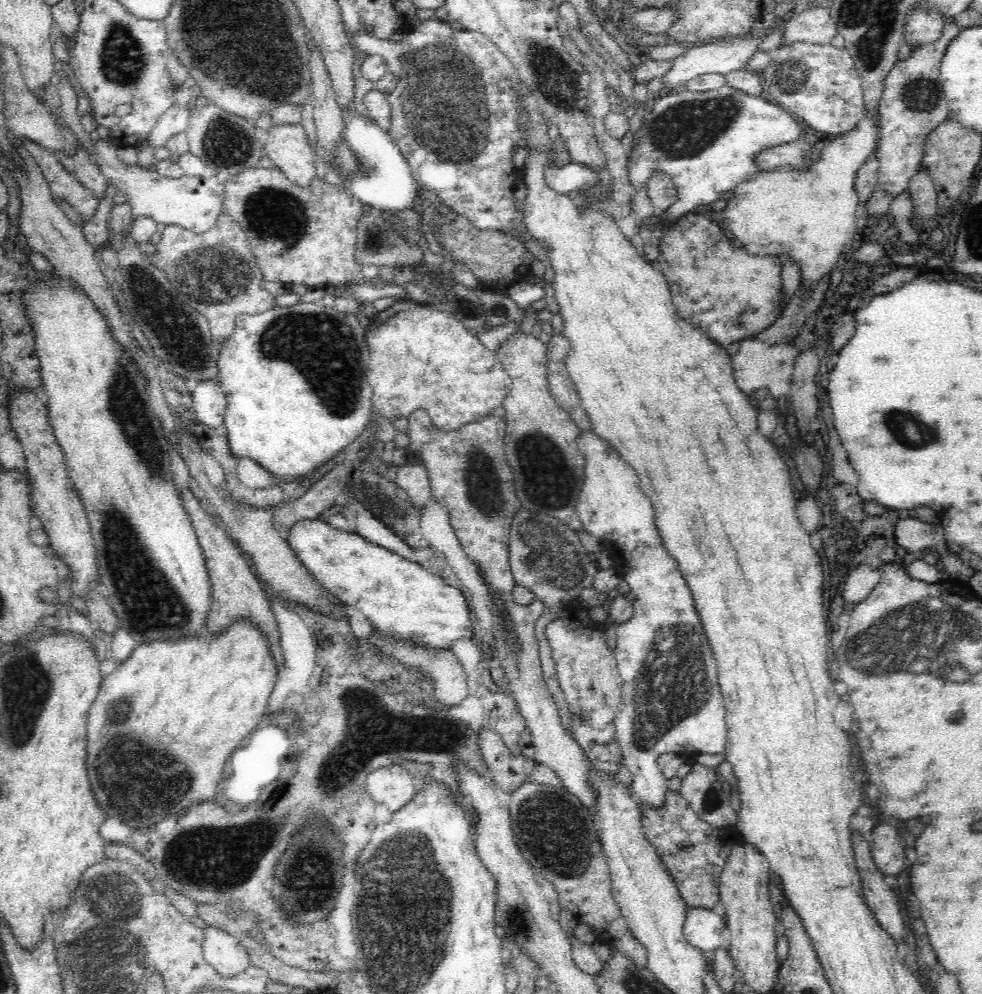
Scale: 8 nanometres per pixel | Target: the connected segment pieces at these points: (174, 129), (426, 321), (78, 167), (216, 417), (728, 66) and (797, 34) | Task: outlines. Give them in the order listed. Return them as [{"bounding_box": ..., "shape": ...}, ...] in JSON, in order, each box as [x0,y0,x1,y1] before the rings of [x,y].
[{"bounding_box":[143,105,191,152],"shape":[[[172,105],[160,116],[143,144],[148,145],[154,152],[159,148],[166,148],[167,142],[172,136],[185,132],[191,115],[190,109],[191,106],[180,108],[180,106]]]},{"bounding_box":[365,300,511,433],"shape":[[[410,300],[396,301],[393,305],[386,308],[385,311],[377,312],[370,318],[370,322],[365,328],[365,341],[367,342],[369,352],[369,371],[366,374],[366,381],[368,381],[370,388],[373,389],[372,415],[368,418],[372,423],[387,419],[393,424],[394,420],[400,419],[401,416],[402,418],[410,418],[414,412],[425,410],[427,416],[431,419],[432,425],[436,429],[444,433],[456,432],[462,426],[469,425],[470,422],[478,422],[479,420],[484,420],[484,418],[492,416],[495,409],[500,407],[504,408],[504,400],[510,394],[511,378],[506,374],[505,369],[502,368],[501,363],[497,360],[497,356],[494,356],[494,353],[482,345],[475,333],[472,333],[470,329],[466,328],[464,323],[455,317],[455,313],[450,308],[444,307],[440,303],[426,305]]]},{"bounding_box":[71,150,108,200],"shape":[[[78,150],[71,162],[74,166],[74,178],[91,193],[94,193],[96,199],[101,200],[108,180],[103,175],[103,172],[98,170],[98,165],[93,161],[92,156],[88,156],[84,150]]]},{"bounding_box":[192,380,225,430],"shape":[[[214,380],[199,382],[192,392],[192,398],[197,418],[205,426],[215,430],[225,424],[225,395]]]},{"bounding_box":[660,36,761,91],"shape":[[[746,36],[730,37],[721,40],[705,42],[701,46],[690,46],[687,52],[680,54],[677,58],[671,61],[671,68],[666,70],[660,81],[664,86],[665,91],[676,91],[676,88],[686,85],[688,80],[702,76],[702,74],[728,74],[734,70],[743,69],[744,65],[750,57],[757,52],[758,44],[761,42],[760,37]]]},{"bounding_box":[780,8,838,45],"shape":[[[811,8],[794,15],[788,21],[780,22],[784,30],[782,32],[782,44],[791,45],[799,42],[812,44],[828,44],[838,34],[836,23],[831,19],[828,8]]]}]

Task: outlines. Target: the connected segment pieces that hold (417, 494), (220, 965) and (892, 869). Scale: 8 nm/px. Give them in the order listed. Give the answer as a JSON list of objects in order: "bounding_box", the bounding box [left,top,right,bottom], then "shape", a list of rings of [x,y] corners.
[{"bounding_box":[394,462,433,511],"shape":[[[407,462],[404,466],[399,466],[394,483],[406,492],[406,497],[410,501],[410,509],[422,511],[427,502],[433,498],[428,473],[420,462],[418,464]]]},{"bounding_box":[204,926,250,978],"shape":[[[209,926],[204,929],[204,937],[205,961],[222,977],[232,978],[250,967],[248,951],[227,932]]]},{"bounding_box":[871,821,904,875],"shape":[[[880,821],[872,827],[871,852],[879,870],[886,875],[899,875],[904,870],[904,841],[896,827]]]}]

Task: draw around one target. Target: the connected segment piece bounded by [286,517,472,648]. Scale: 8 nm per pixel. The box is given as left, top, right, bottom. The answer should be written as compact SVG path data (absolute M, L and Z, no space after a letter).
M319 517L294 522L286 542L320 586L346 606L359 610L371 626L384 635L434 648L450 648L454 640L472 637L468 605L460 588L428 573L418 563L406 560L352 530L334 529Z

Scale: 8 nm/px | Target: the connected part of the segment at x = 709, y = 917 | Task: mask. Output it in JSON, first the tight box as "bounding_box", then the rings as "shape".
{"bounding_box":[683,908,722,953],"shape":[[[691,908],[687,910],[683,926],[685,940],[702,953],[716,952],[721,946],[722,918],[710,909]]]}

